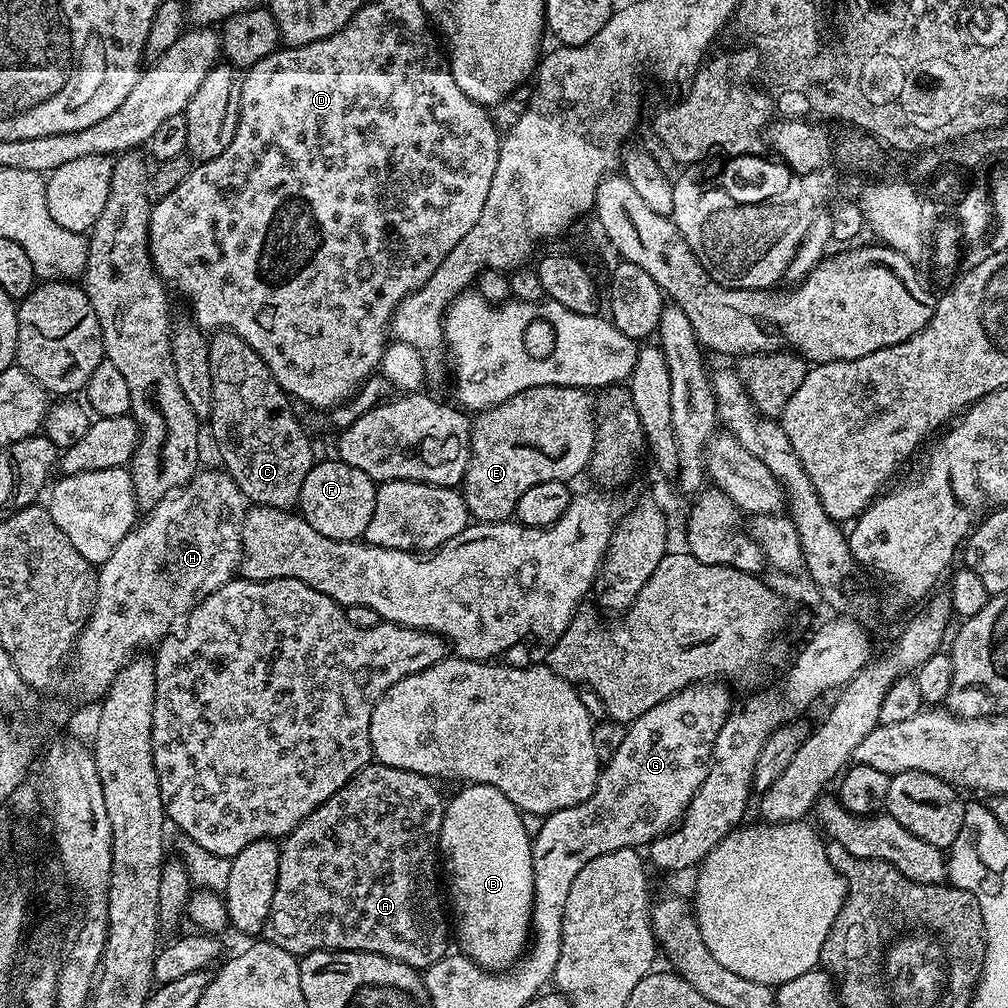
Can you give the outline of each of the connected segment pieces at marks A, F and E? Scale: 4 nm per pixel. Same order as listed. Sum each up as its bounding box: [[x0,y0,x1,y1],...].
[[266,762,450,970],[299,458,377,540],[462,386,596,521]]

